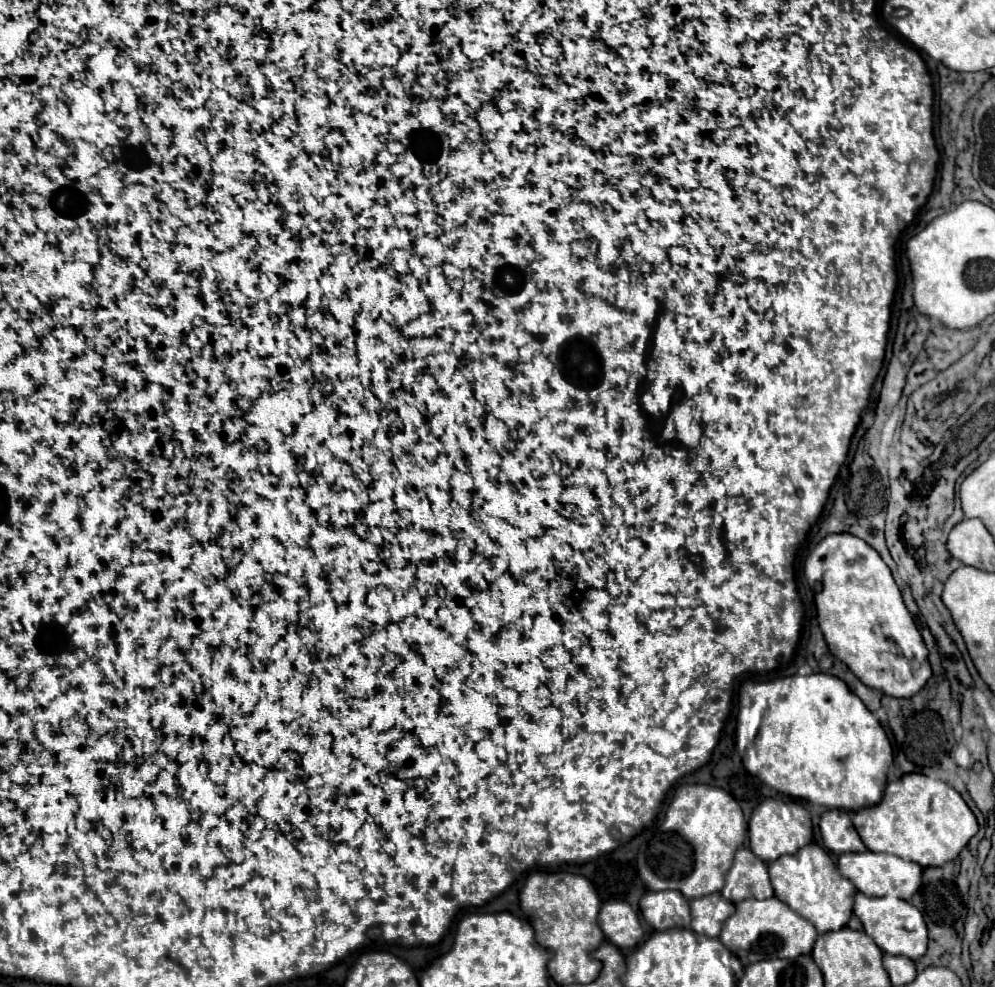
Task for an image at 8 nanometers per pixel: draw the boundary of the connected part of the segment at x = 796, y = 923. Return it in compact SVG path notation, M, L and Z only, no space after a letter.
M744 899L736 905L736 913L726 919L720 941L742 961L742 965L750 965L764 959L792 959L798 955L808 955L814 947L816 927L792 911L784 901L770 899Z

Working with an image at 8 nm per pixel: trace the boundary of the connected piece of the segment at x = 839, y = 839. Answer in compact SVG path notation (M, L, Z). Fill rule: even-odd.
M842 809L824 811L820 817L820 833L824 847L832 853L848 853L848 851L866 851L860 835L856 833L850 815Z

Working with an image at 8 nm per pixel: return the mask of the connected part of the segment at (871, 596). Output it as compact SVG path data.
M834 533L824 537L816 547L814 553L824 553L820 559L826 559L828 567L824 571L822 583L824 589L816 595L816 611L818 611L818 625L824 633L824 639L830 647L830 653L846 663L850 671L868 687L882 691L890 697L912 697L916 695L926 681L932 675L930 663L928 663L928 651L924 645L924 639L920 635L916 621L911 613L908 613L900 589L894 583L894 577L888 569L888 565L882 561L882 557L862 539L850 533Z

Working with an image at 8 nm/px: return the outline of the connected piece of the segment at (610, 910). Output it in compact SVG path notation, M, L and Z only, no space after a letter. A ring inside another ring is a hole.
M622 901L604 903L598 915L598 925L604 931L606 939L620 949L638 945L644 935L638 913Z

